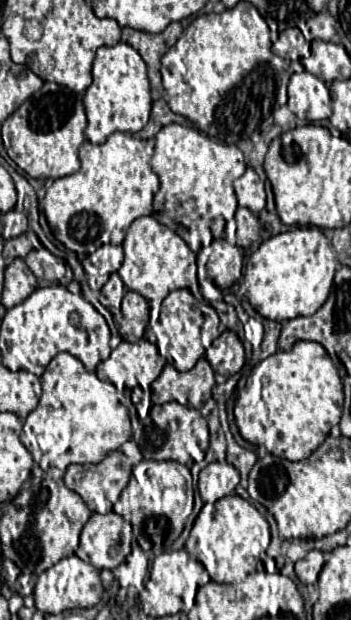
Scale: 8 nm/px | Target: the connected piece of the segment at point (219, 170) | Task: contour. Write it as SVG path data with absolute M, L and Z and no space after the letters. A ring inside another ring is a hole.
M168 124L156 134L156 148L150 164L160 178L152 216L182 236L188 244L190 236L200 238L198 224L202 215L222 216L226 221L234 218L238 202L232 184L246 170L244 154L237 145L208 138L190 126Z

